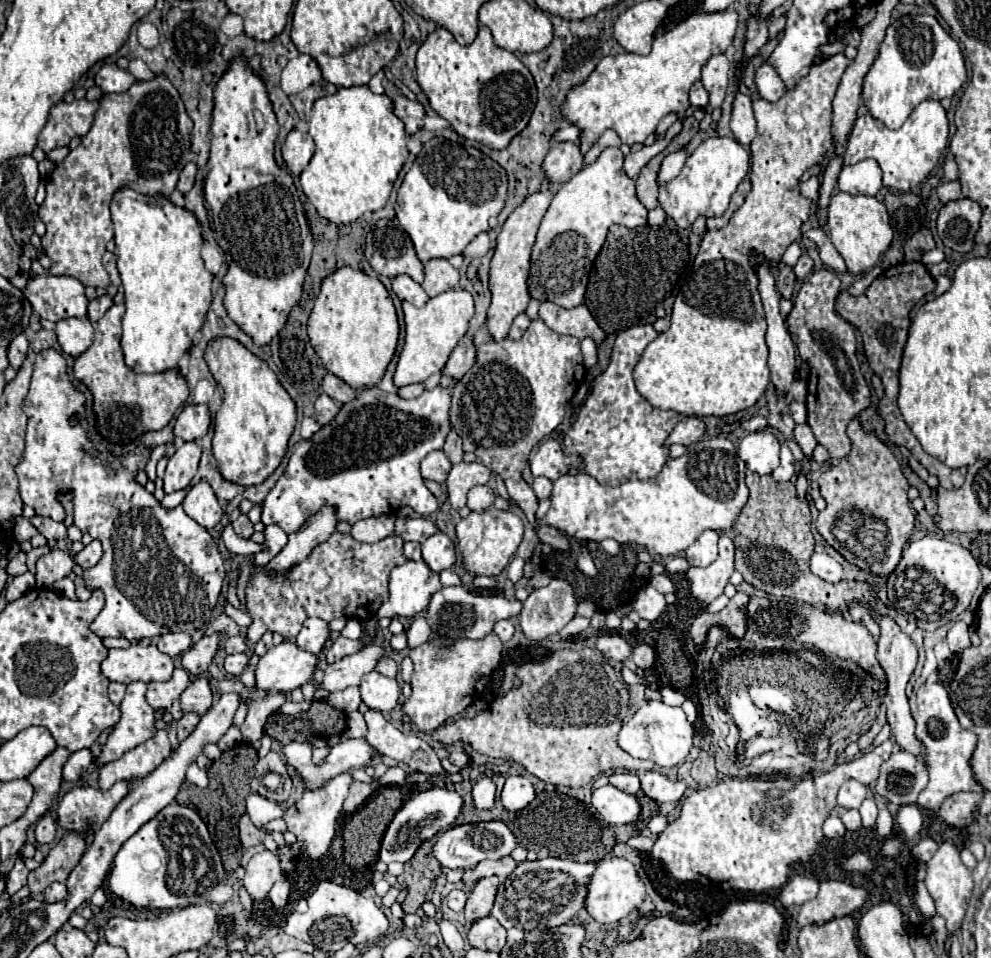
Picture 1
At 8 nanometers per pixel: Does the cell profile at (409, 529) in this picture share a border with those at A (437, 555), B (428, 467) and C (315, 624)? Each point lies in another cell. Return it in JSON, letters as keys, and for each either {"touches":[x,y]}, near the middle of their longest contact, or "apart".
{"A":{"touches":[429,536]},"B":"apart","C":"apart"}

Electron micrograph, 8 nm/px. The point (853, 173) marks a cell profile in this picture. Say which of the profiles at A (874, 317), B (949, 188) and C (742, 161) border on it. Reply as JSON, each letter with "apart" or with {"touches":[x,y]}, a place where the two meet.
{"A":"apart","B":"apart","C":"apart"}

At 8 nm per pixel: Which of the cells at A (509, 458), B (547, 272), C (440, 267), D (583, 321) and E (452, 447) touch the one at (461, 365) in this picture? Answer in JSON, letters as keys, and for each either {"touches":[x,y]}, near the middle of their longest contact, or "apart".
{"A":{"touches":[472,365]},"B":"apart","C":"apart","D":"apart","E":"apart"}

